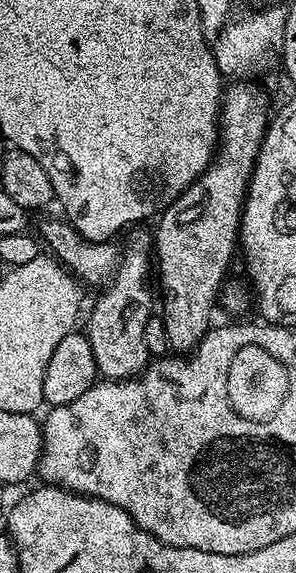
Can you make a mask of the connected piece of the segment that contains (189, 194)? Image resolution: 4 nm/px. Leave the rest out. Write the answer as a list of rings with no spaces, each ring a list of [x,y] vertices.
[[[237,79],[232,82],[233,85],[224,90],[221,98],[221,116],[219,118],[219,140],[217,142],[217,148],[214,152],[212,161],[209,162],[209,166],[197,176],[191,184],[188,185],[177,196],[166,209],[162,209],[159,216],[156,218],[155,224],[155,269],[161,272],[161,289],[159,285],[159,305],[163,310],[163,316],[165,318],[165,330],[167,331],[167,339],[169,340],[169,348],[174,354],[185,355],[192,351],[198,343],[203,339],[203,335],[208,333],[213,321],[213,308],[218,308],[219,298],[223,292],[223,286],[221,284],[225,281],[225,272],[229,269],[229,264],[233,261],[233,253],[238,252],[239,249],[239,234],[241,231],[241,209],[245,205],[245,192],[249,190],[249,180],[253,174],[253,164],[257,161],[257,156],[261,150],[261,144],[265,138],[265,131],[269,128],[271,120],[271,109],[265,106],[265,97],[261,94],[261,89],[257,85],[252,85],[252,80],[249,79]]]

